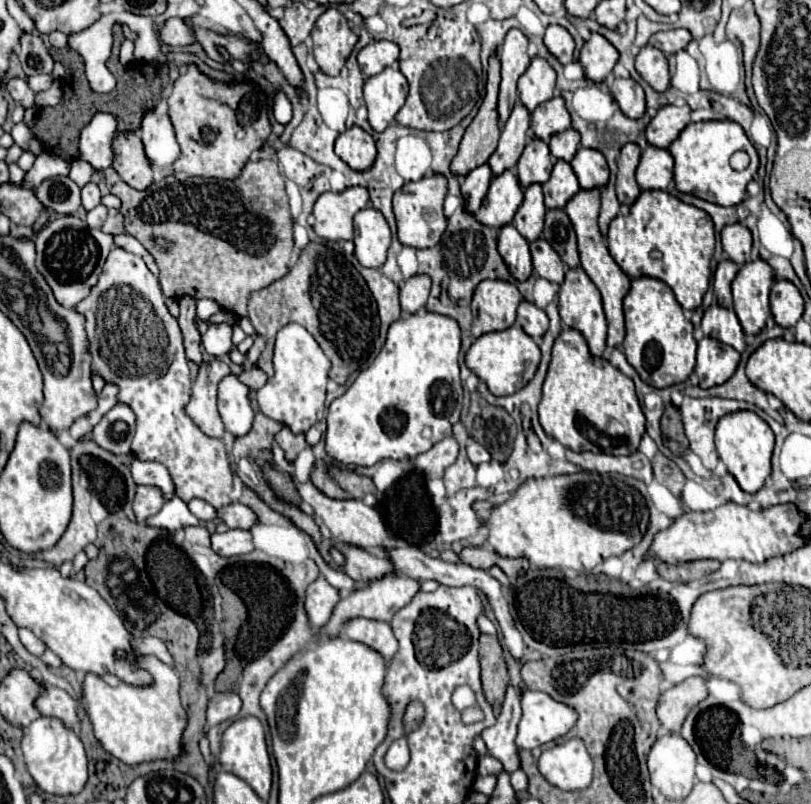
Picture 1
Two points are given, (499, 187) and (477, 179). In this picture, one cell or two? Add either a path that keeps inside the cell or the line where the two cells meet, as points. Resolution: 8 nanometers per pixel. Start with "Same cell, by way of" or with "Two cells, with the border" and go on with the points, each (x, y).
Two cells, with the border (475, 215), (476, 212), (480, 209), (480, 206), (482, 205), (484, 198), (486, 198), (486, 194), (488, 193), (490, 182), (492, 181), (493, 177)

